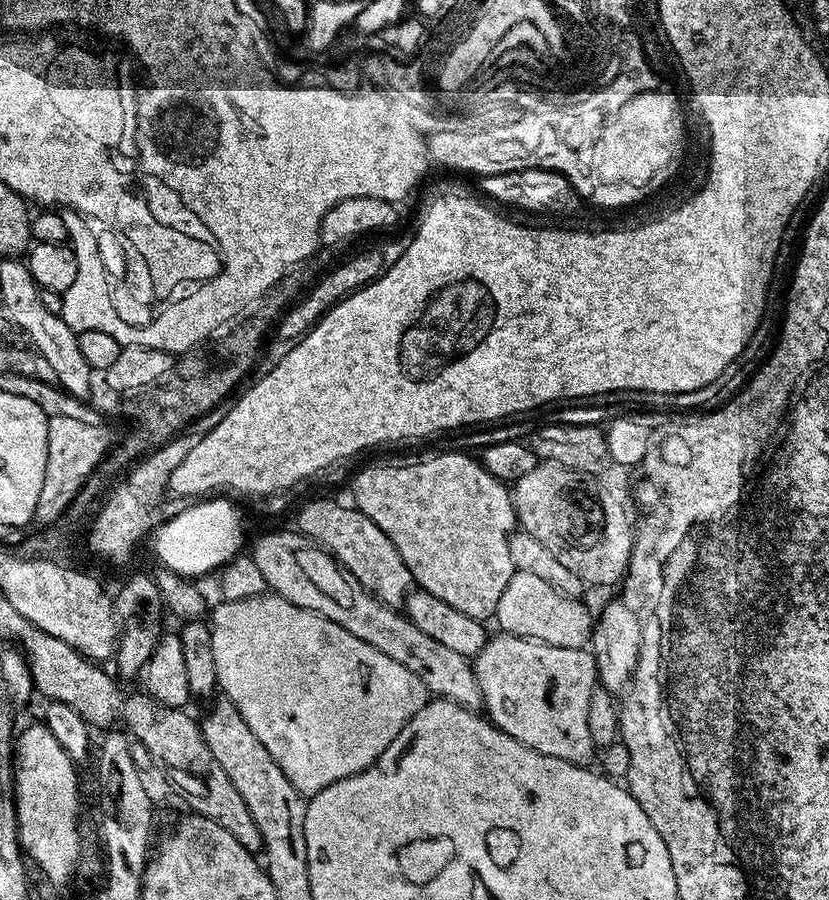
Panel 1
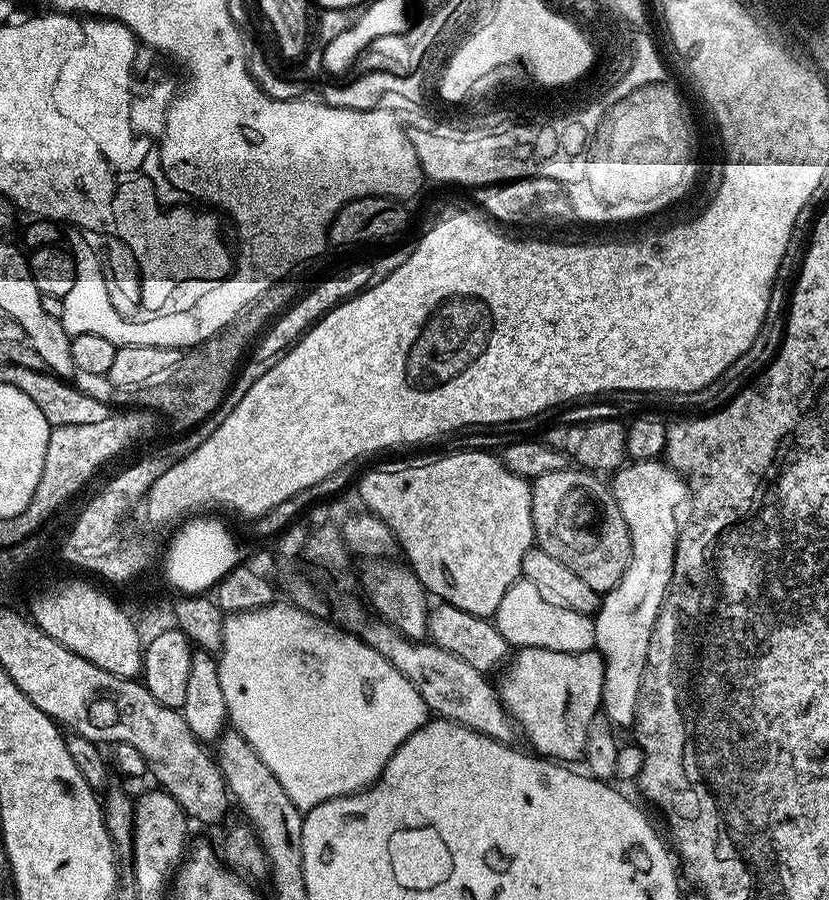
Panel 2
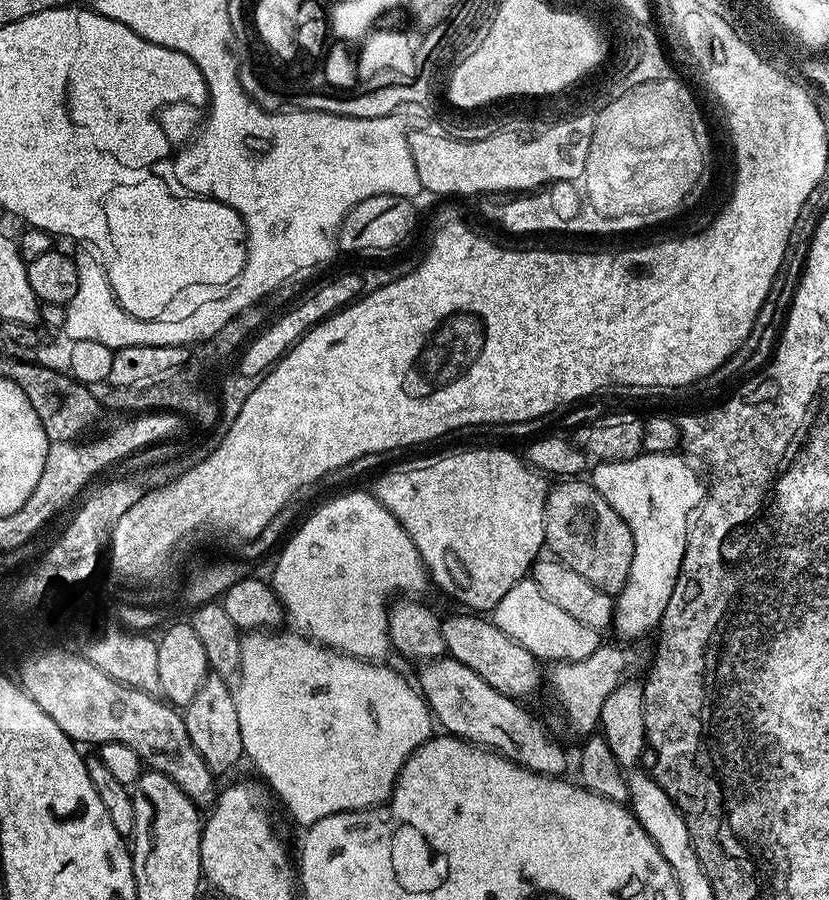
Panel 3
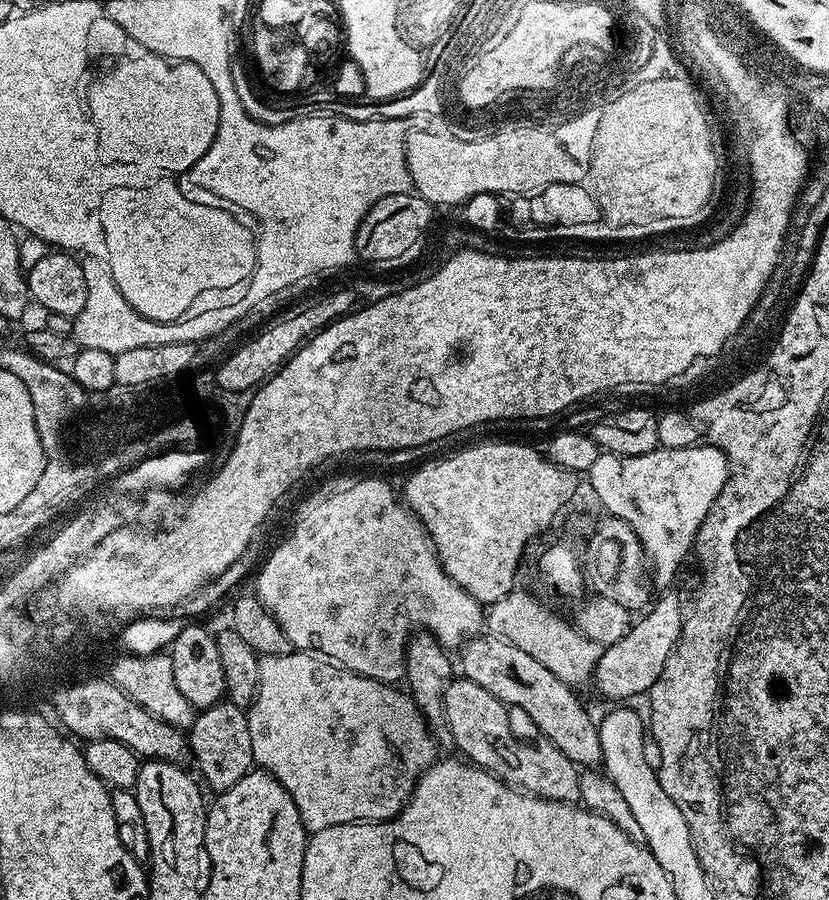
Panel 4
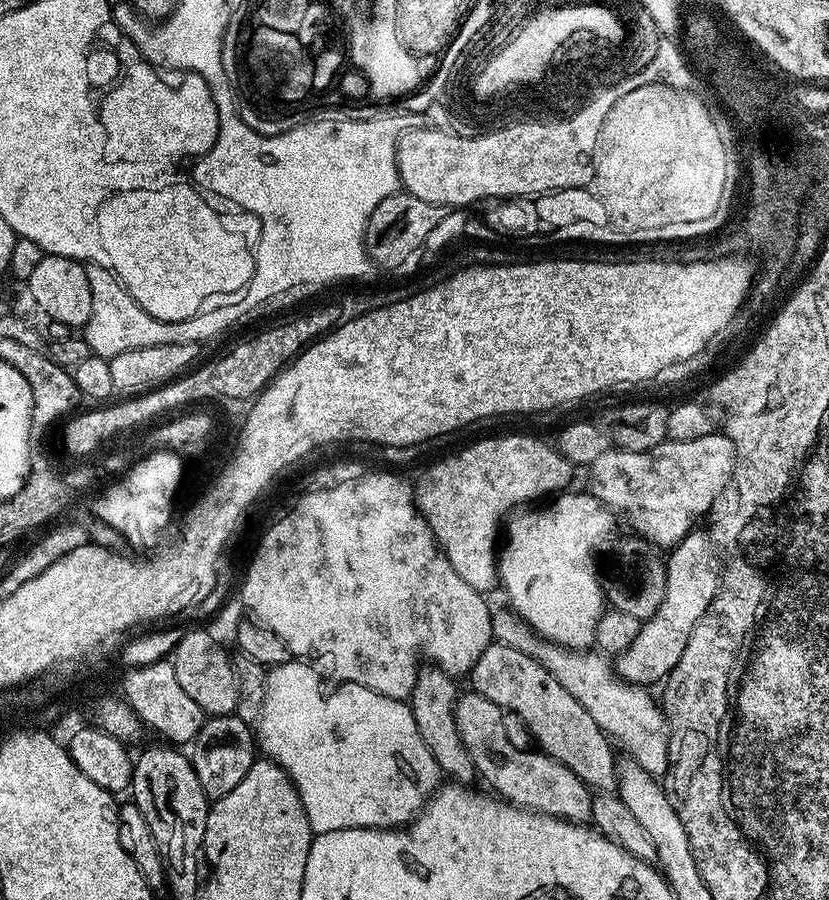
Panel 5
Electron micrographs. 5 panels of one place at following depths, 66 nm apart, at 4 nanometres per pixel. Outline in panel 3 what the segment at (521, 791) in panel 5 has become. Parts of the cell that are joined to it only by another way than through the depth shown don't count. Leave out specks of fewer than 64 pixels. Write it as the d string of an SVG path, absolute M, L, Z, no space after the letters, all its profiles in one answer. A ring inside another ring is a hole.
M451 658L430 660L421 668L424 669L420 672L418 691L427 702L435 723L439 727L441 724L445 733L494 751L532 772L554 777L563 773L560 771L568 764L563 750L548 740L543 726L531 720L512 697L494 690L494 686L490 686L490 682L482 682L470 666L462 666L462 662Z

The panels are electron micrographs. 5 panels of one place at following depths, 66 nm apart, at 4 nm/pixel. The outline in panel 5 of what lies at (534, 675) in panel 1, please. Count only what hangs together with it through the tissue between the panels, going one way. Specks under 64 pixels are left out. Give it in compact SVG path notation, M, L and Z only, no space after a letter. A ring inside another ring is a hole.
M700 531L689 532L680 544L671 549L669 556L672 557L666 560L668 585L662 606L658 606L650 619L641 623L634 642L615 657L614 671L627 684L653 686L667 678L682 658L682 650L686 650L686 642L690 642L694 626L698 626L702 614L706 614L710 602L716 597L722 575L722 556L712 543L711 535Z

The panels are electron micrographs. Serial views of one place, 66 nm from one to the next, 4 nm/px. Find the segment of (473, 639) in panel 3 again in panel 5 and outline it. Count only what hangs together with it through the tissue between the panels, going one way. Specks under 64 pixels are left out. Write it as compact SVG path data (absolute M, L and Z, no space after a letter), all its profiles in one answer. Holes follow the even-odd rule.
M493 642L486 650L482 650L471 670L471 680L471 691L490 698L490 702L503 708L505 713L512 715L513 712L528 727L529 734L536 739L535 747L570 769L589 789L600 794L608 794L615 789L618 756L617 753L612 753L613 741L600 729L598 722L594 722L594 718L586 714L586 706L582 706L582 702L578 702L578 698L574 698L574 694L570 694L570 690L566 690L566 686L562 686L562 682L558 682L558 678L547 672L533 656L522 654L522 650L514 650L505 644Z

